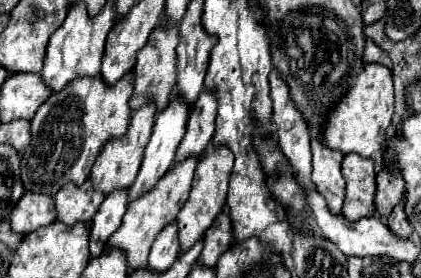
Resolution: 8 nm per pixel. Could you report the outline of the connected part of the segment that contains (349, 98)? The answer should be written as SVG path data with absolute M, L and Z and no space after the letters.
M367 63L365 71L357 77L357 83L347 91L343 101L337 103L329 121L325 125L325 145L341 151L343 155L357 153L363 159L369 159L385 149L389 127L395 111L395 95L393 95L393 71L385 65Z

